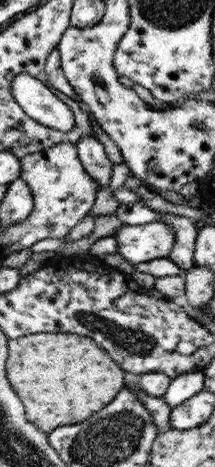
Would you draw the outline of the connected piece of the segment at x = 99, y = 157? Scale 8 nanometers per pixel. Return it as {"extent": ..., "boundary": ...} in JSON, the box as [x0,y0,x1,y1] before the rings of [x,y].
{"extent":[76,136,114,189],"boundary":[[[85,136],[79,138],[76,146],[78,147],[78,154],[81,156],[83,166],[86,167],[86,171],[100,184],[99,189],[109,185],[114,164],[105,154],[103,145],[95,137]]]}

